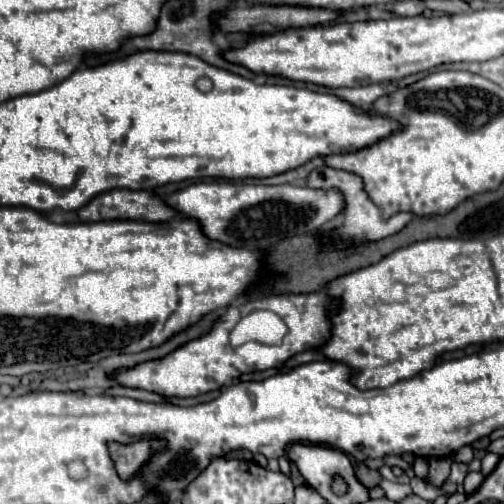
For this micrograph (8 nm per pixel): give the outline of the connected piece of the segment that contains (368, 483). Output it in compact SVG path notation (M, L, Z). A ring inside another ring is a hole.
M356 462L355 470L358 480L368 489L379 486L381 476L378 471L371 470L363 462Z

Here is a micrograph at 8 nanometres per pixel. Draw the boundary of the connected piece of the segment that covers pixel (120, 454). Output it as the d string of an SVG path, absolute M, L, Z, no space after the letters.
M139 440L133 442L131 446L119 446L119 444L111 444L111 456L115 458L115 468L117 474L121 478L131 478L131 474L135 474L135 470L139 470L139 466L143 466L143 462L147 462L147 454L151 454L151 446L159 446L159 442L147 442Z

